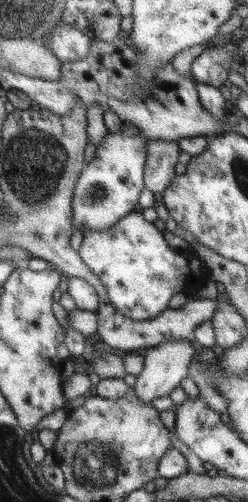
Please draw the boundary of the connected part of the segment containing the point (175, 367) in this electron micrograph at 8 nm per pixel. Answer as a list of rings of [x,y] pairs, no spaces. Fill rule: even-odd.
[[[169,340],[147,349],[142,371],[136,377],[133,392],[144,404],[168,396],[181,380],[188,377],[188,368],[196,351],[190,340]]]

